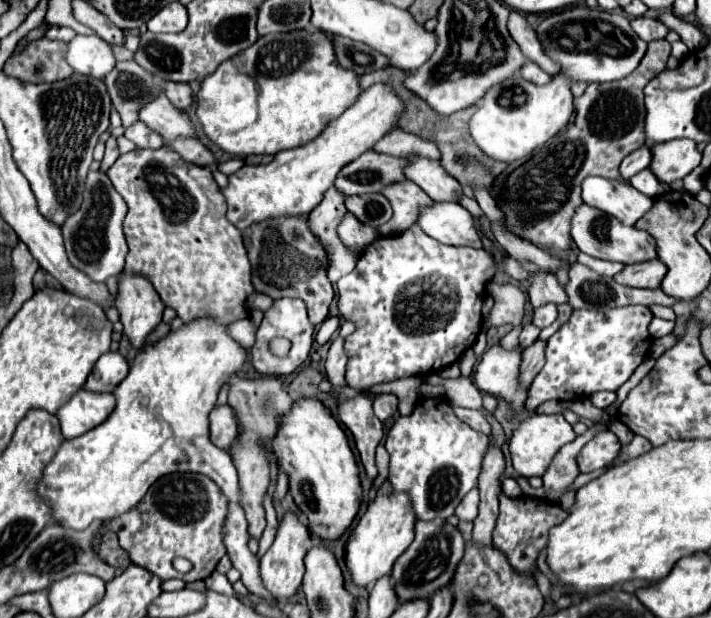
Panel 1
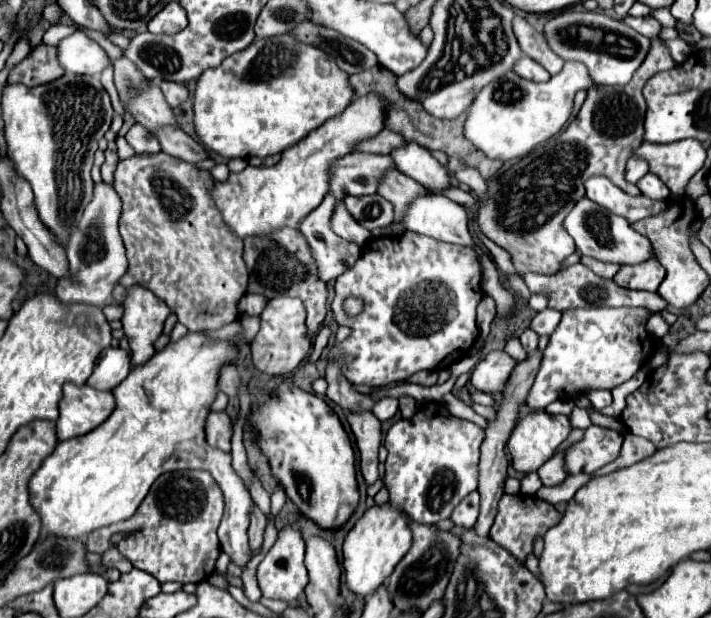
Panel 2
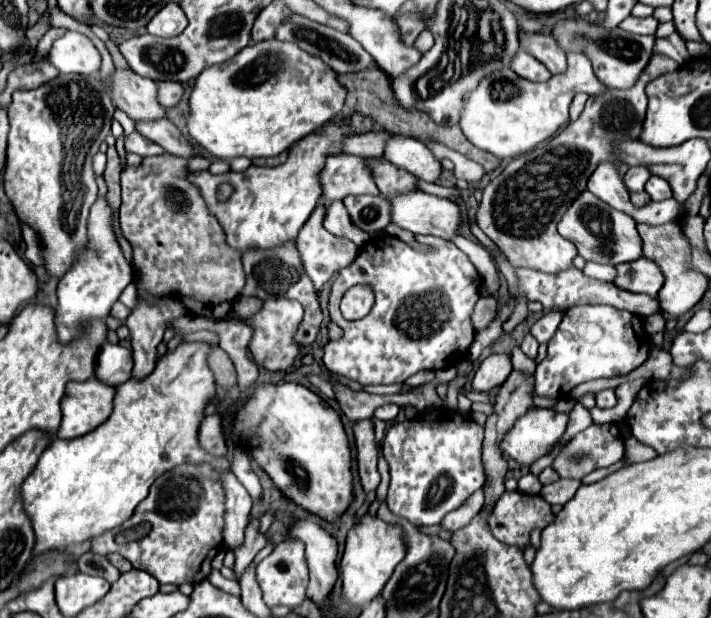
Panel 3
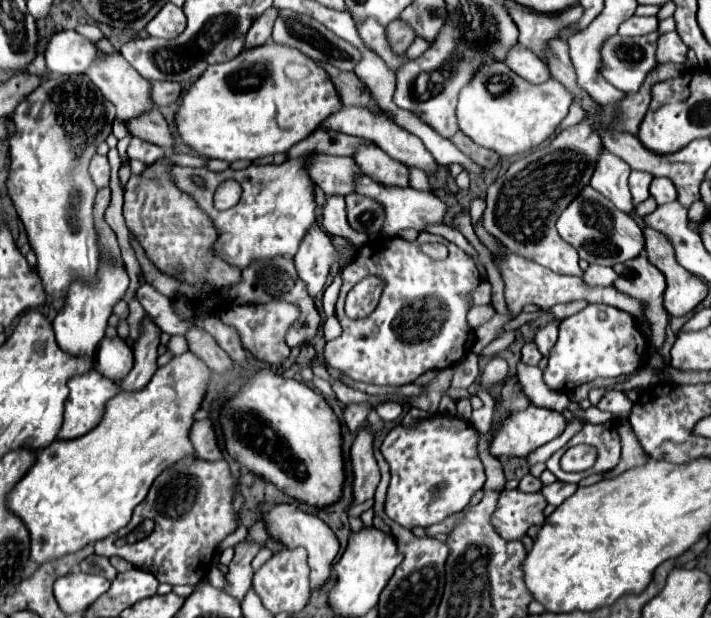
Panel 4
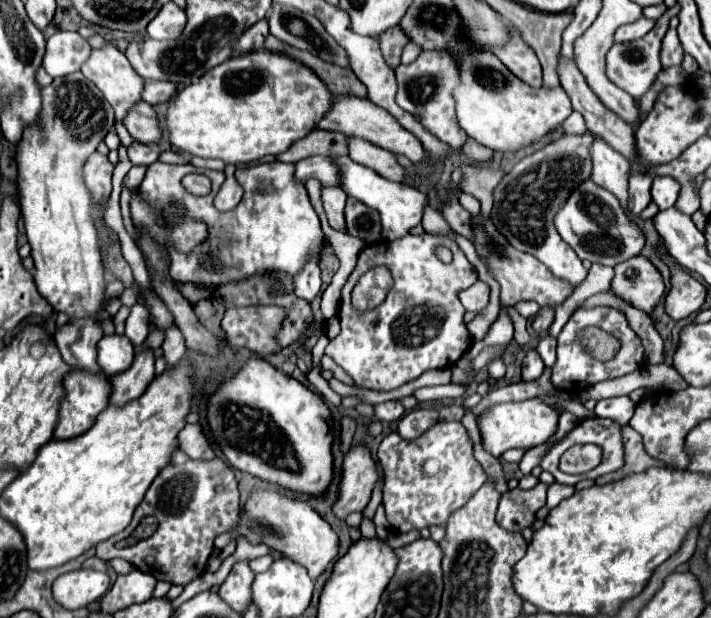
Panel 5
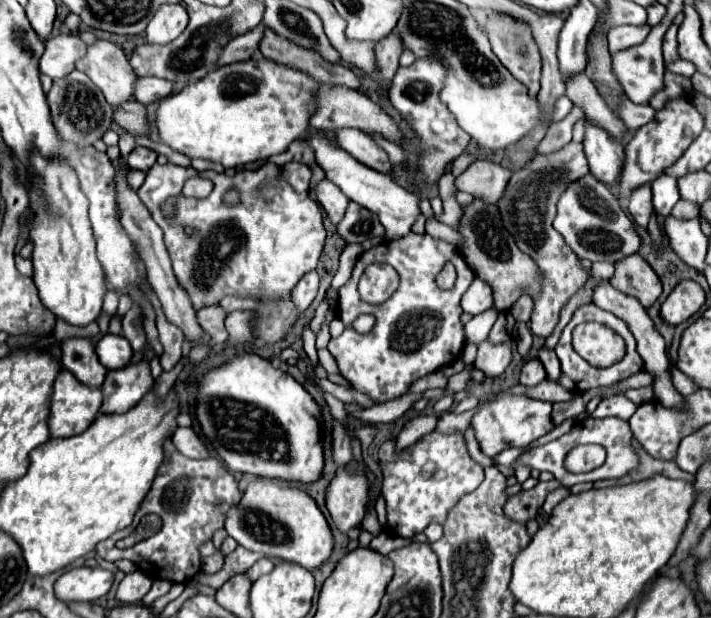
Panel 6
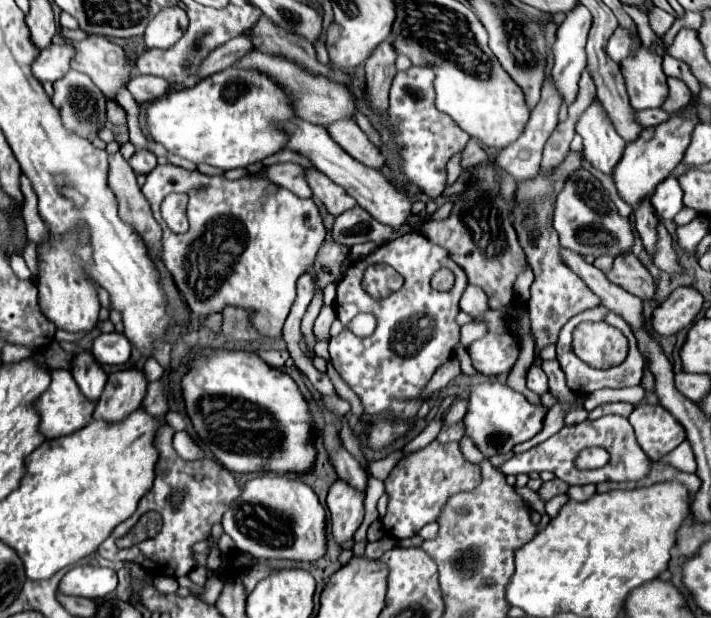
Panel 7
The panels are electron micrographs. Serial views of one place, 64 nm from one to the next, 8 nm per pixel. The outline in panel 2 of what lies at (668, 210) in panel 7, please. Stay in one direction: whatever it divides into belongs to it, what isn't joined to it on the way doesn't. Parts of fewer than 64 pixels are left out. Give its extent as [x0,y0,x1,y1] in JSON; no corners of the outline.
[636,174,670,200]

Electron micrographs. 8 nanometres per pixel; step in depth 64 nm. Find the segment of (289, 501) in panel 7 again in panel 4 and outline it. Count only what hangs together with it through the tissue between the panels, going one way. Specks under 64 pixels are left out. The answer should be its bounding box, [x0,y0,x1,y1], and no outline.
[264,504,338,590]

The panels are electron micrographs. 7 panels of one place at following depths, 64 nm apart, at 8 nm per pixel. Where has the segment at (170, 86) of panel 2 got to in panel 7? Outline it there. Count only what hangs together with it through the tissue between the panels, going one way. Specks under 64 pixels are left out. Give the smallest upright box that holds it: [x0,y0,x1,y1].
[128,74,170,104]

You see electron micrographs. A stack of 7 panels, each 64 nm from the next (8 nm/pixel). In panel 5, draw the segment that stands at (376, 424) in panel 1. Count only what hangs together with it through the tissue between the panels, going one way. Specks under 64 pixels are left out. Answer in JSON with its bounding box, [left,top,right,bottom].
[334,444,378,520]

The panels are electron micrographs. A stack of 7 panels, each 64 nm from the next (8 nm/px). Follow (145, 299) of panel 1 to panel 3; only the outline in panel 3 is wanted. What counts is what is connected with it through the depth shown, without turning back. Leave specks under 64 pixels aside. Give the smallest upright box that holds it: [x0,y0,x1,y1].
[124,296,186,378]

